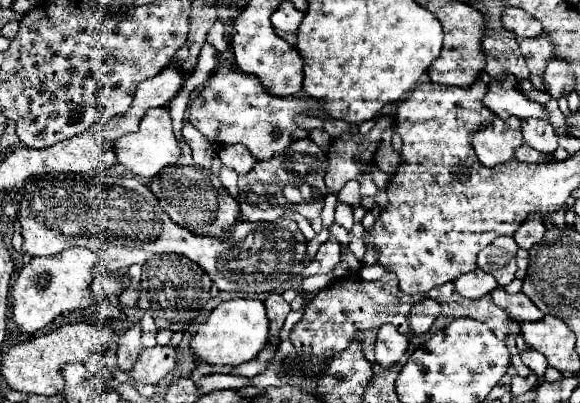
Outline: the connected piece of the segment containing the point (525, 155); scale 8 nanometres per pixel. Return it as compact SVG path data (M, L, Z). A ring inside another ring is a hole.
M520 145L520 147L516 147L516 155L514 155L518 161L524 161L524 163L544 163L544 161L548 161L550 159L550 155L544 155L544 153L540 153L540 151L536 151L536 149L532 149L530 145Z

